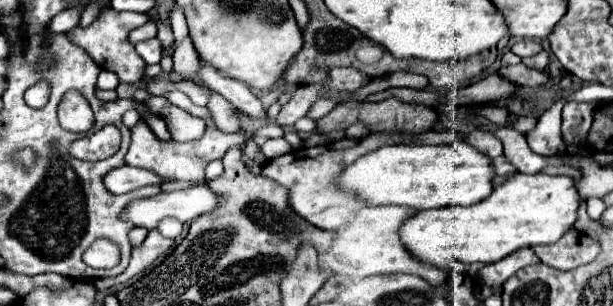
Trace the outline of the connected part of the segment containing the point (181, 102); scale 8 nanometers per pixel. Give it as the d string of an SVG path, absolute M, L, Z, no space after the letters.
M173 91L165 95L165 98L167 98L173 105L180 107L193 116L200 116L203 119L211 118L211 113L206 106L200 107L194 105L191 103L189 97L183 92Z

